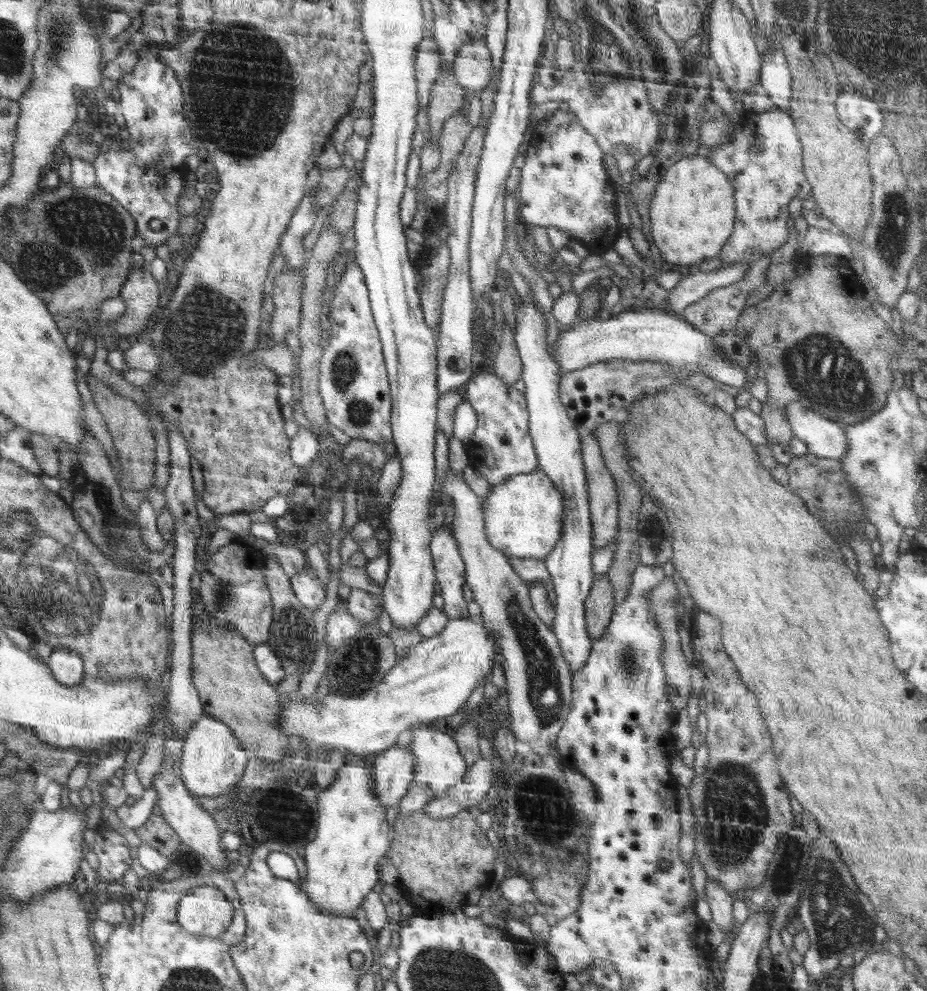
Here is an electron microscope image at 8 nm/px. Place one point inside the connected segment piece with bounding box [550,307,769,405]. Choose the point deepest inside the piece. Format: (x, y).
(648, 334)

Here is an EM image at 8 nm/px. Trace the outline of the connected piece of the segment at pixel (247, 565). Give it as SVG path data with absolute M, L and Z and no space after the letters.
M240 539L218 548L216 554L208 560L202 585L200 586L200 609L214 622L226 626L242 635L253 646L266 643L270 637L270 626L273 620L273 605L270 588L262 575L264 564L268 559L242 542Z

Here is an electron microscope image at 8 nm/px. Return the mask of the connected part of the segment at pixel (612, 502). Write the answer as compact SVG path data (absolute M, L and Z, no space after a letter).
M585 434L581 438L582 457L586 467L587 492L590 494L591 530L594 535L594 547L602 549L608 546L616 536L616 528L619 528L619 493L618 485L611 471L607 469L602 459L599 442L592 434Z

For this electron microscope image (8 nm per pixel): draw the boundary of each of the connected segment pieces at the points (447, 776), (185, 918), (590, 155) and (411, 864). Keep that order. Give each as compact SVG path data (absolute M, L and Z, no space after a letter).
M419 724L410 730L410 742L406 744L409 751L415 758L414 782L425 784L434 799L445 796L446 788L463 781L468 770L466 759L460 754L459 747L455 739L445 732L440 732L434 724Z
M203 886L183 896L177 906L176 920L192 934L219 936L233 919L233 908L226 895L216 887Z
M556 111L547 119L532 123L528 135L531 146L524 166L519 168L521 179L517 188L522 225L564 230L582 242L590 254L612 249L620 228L612 182L602 162L602 148L569 111Z
M467 809L461 810L454 816L446 818L431 818L426 810L417 810L405 817L399 816L392 829L392 849L387 852L387 860L400 873L400 885L405 896L415 906L416 915L439 917L446 913L462 909L462 902L466 900L466 892L486 888L492 878L494 870L494 850L492 844L486 840L486 834L476 818L468 814Z

